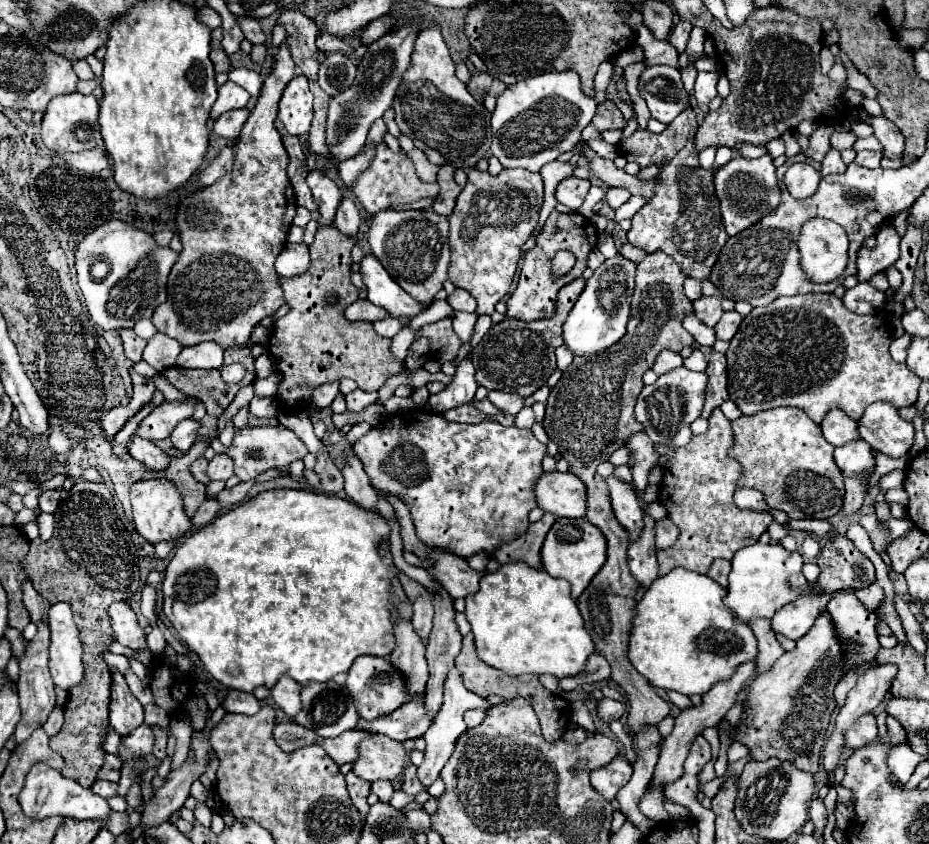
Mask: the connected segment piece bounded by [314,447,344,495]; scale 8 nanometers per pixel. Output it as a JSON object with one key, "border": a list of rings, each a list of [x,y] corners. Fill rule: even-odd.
{"border":[[[326,447],[316,455],[316,459],[318,459],[318,463],[316,463],[314,471],[318,473],[320,483],[322,483],[320,489],[322,489],[324,493],[328,493],[328,495],[340,493],[340,491],[344,489],[344,477],[342,477],[342,473],[340,473],[340,469],[336,467],[336,463],[328,457]]]}

